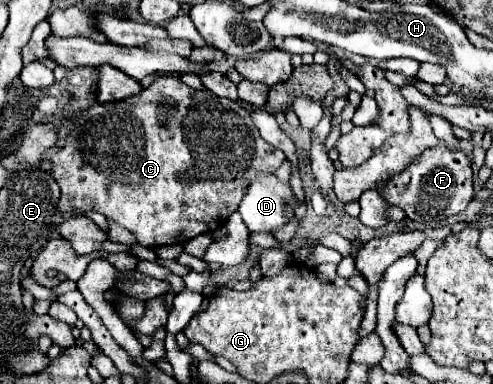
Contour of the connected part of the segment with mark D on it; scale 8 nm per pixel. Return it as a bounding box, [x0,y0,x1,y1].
[238,173,294,233]

